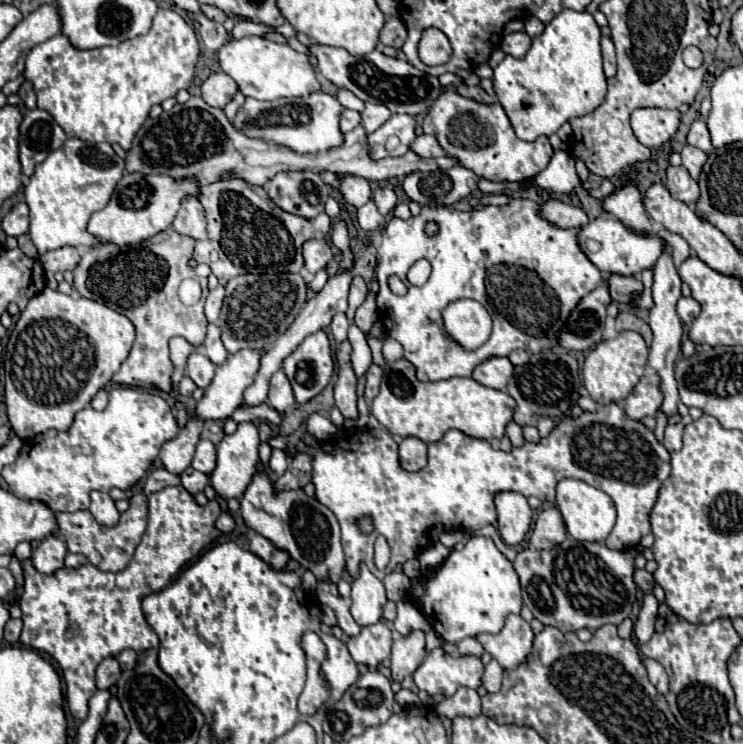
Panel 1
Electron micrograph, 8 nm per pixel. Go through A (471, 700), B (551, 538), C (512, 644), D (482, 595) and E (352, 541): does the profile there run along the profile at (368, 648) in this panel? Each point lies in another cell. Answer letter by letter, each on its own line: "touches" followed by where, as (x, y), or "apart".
A: apart
B: apart
C: apart
D: apart
E: apart

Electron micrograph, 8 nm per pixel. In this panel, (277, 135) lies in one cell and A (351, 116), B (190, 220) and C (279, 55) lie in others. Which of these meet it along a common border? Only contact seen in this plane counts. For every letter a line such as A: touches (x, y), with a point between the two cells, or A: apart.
A: touches (338, 123)
B: apart
C: touches (282, 97)

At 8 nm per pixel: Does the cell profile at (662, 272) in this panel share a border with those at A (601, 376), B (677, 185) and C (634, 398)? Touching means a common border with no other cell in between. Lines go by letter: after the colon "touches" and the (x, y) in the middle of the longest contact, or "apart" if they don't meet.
A: touches (647, 357)
B: apart
C: touches (657, 386)

